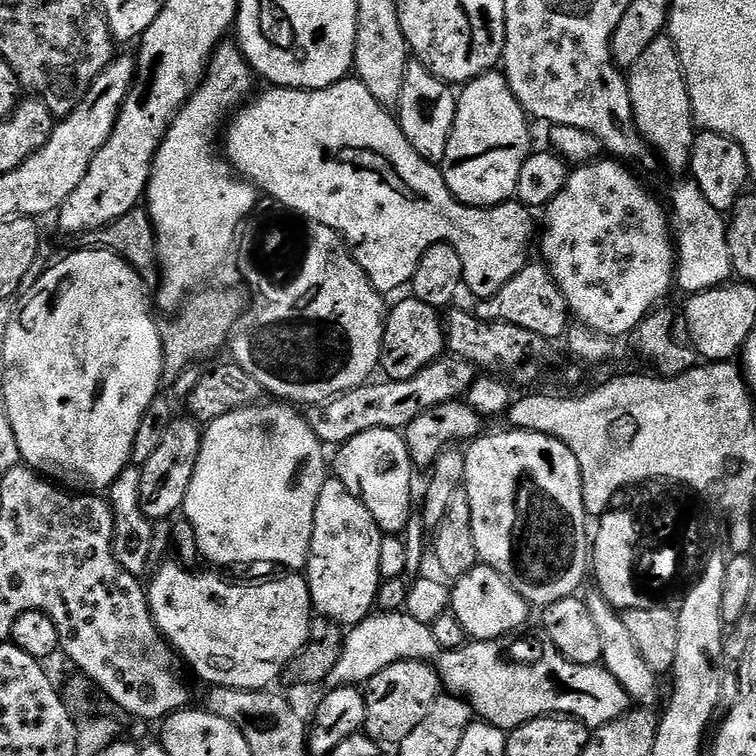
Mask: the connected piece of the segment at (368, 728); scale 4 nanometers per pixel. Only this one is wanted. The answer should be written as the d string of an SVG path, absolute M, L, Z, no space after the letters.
M403 660L374 674L374 678L370 678L363 689L363 694L366 702L362 725L364 735L380 746L398 746L414 731L414 726L426 718L426 710L430 710L430 706L442 695L442 685L440 676L429 661Z

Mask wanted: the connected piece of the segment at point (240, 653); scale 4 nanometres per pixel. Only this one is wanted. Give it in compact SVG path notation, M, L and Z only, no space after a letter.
M164 564L152 576L152 581L147 581L146 591L148 594L148 610L152 614L152 620L156 623L156 628L164 635L164 639L172 645L177 657L185 665L188 664L205 680L205 685L218 688L241 688L242 690L258 690L259 688L268 690L273 687L275 680L279 681L284 674L284 667L303 650L306 642L310 638L310 630L314 619L314 609L312 606L312 595L307 579L300 574L284 574L281 580L264 580L261 584L231 584L228 580L223 580L220 576L215 576L212 572L192 573L190 569L183 568L180 564Z

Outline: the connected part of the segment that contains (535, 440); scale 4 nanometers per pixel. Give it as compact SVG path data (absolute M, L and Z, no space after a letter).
M507 431L477 436L464 453L466 474L462 491L470 498L470 526L474 526L476 555L479 563L498 570L529 605L547 606L577 595L581 591L580 583L590 572L590 536L584 533L582 474L578 470L578 458L553 436Z

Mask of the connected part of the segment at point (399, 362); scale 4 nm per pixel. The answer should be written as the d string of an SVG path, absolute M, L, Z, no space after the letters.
M415 298L400 300L389 307L384 321L384 341L380 351L379 367L384 368L384 376L389 380L414 378L426 366L440 359L446 352L442 316L426 302Z

